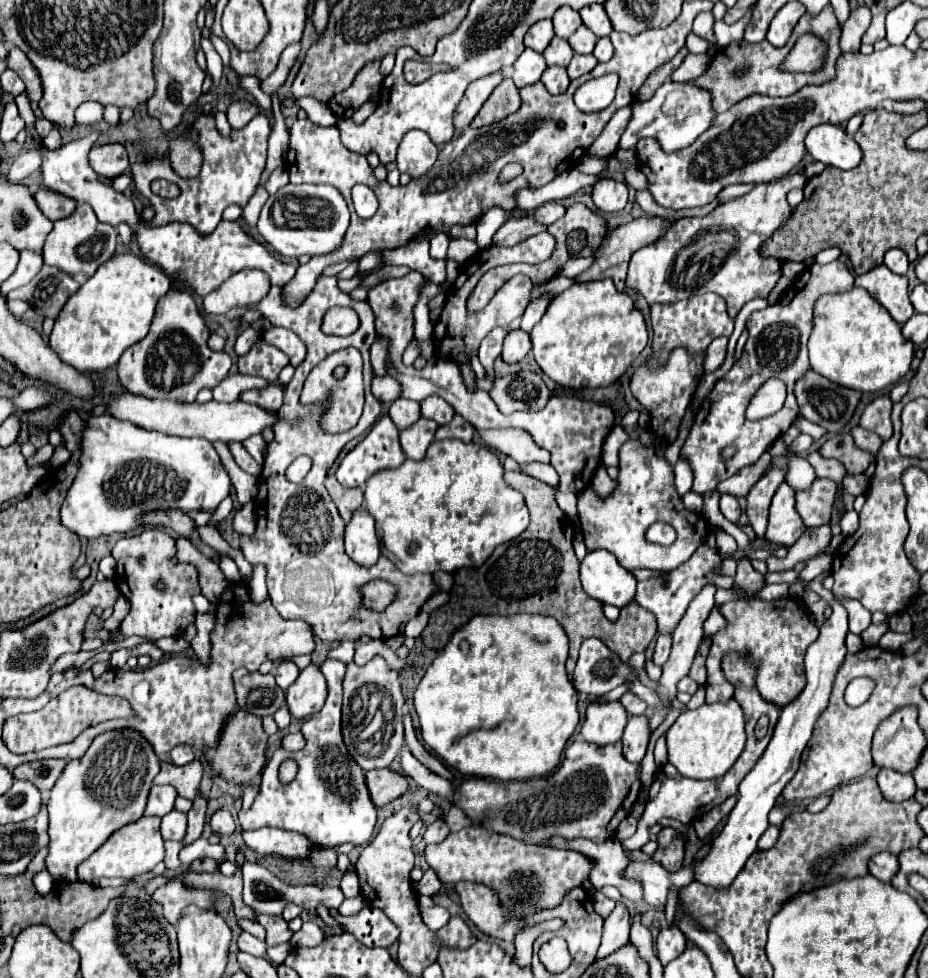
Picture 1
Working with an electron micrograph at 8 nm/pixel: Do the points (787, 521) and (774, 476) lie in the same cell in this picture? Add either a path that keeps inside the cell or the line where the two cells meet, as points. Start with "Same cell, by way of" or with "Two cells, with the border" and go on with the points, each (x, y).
Two cells, with the border (763, 538), (767, 530), (769, 509), (773, 495), (775, 495), (777, 489), (781, 486), (781, 483), (786, 482)

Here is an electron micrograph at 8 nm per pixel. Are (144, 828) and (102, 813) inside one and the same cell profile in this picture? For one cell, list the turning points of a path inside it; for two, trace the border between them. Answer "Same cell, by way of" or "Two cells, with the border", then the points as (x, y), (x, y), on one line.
Two cells, with the border (94, 852), (97, 852), (97, 849), (100, 849), (101, 845), (104, 845), (109, 840), (109, 837), (112, 837), (121, 827), (133, 824), (144, 816)

